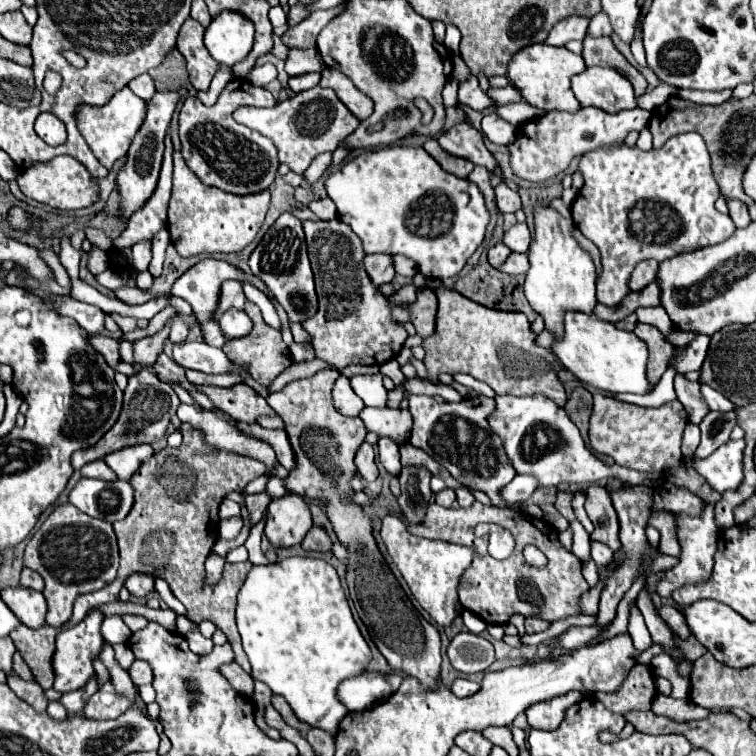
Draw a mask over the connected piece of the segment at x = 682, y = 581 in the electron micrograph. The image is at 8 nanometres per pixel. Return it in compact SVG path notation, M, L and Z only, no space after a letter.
M706 504L706 510L702 510L702 514L698 518L678 514L678 540L680 540L680 546L682 546L680 562L674 568L670 568L666 572L666 576L658 582L656 592L670 596L672 590L678 590L680 586L708 582L712 568L714 568L714 552L718 550L716 538L718 538L718 528L714 526L714 504Z

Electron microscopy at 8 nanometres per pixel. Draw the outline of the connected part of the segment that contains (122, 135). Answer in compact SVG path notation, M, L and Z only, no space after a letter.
M128 86L122 88L118 94L114 94L108 104L104 104L104 106L82 104L82 106L78 106L78 112L76 112L76 124L78 124L80 134L86 138L94 156L108 170L112 170L114 162L118 158L122 158L122 154L128 152L130 142L134 140L134 134L140 130L144 118L146 118L146 102L142 98L138 98Z

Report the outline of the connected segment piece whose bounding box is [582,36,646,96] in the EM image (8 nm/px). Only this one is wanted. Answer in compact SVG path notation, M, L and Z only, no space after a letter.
M608 36L606 38L584 38L582 58L584 58L586 66L610 66L610 68L622 72L632 82L636 96L646 92L644 76L614 48L614 44Z

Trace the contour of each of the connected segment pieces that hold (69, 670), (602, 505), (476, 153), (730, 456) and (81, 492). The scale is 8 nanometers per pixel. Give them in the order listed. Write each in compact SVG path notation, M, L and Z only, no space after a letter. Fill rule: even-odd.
M92 608L86 618L76 624L74 628L62 630L56 636L56 654L54 654L54 672L56 672L56 682L54 682L54 690L58 690L60 694L66 692L74 692L84 688L92 678L94 678L94 658L100 656L106 640L102 638L100 626L104 622L104 614L98 608Z
M598 484L588 486L588 490L586 490L586 512L594 524L594 532L590 534L590 538L608 544L612 550L618 550L620 548L618 518L614 514L610 494L604 486L598 486Z
M468 120L462 122L462 124L452 126L452 128L446 130L446 132L442 132L440 138L438 138L438 142L440 142L440 146L442 146L448 154L466 158L466 160L470 160L472 164L486 166L488 170L494 170L494 166L496 166L494 156L492 156L492 154L486 150L486 146L484 146L484 136L482 136L482 132L476 130Z
M728 440L722 444L716 452L712 452L706 458L694 458L692 468L706 478L706 482L716 490L716 492L726 492L726 490L736 490L742 480L744 480L744 440Z
M82 478L70 492L70 502L88 516L116 522L128 516L134 504L134 488L126 480L102 482L94 478Z

